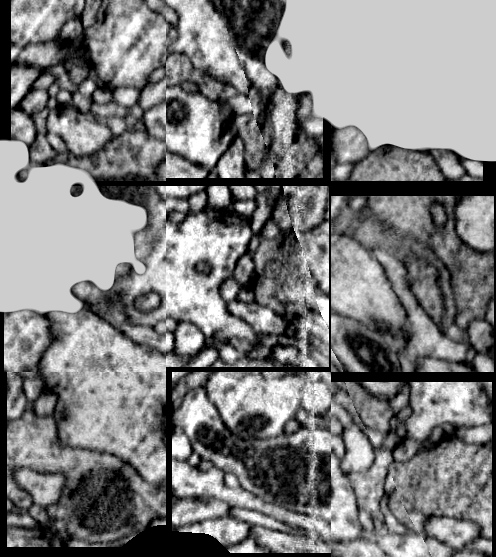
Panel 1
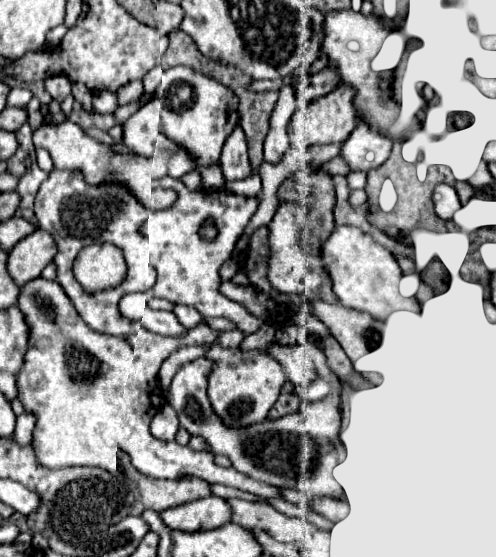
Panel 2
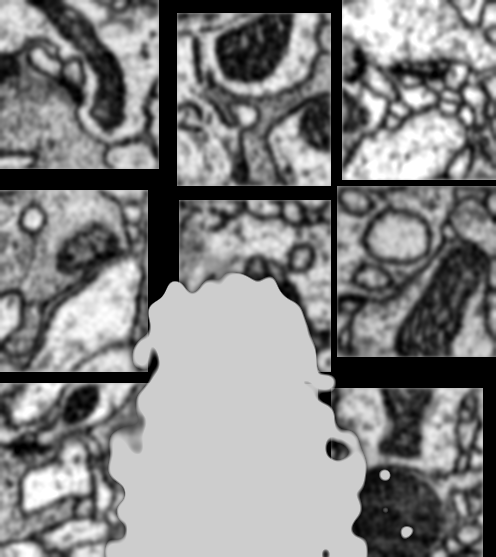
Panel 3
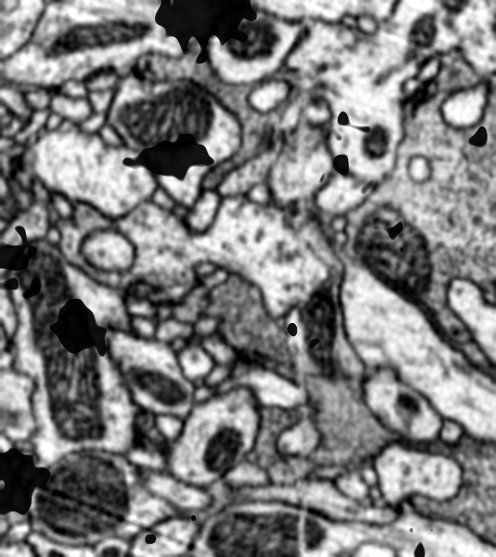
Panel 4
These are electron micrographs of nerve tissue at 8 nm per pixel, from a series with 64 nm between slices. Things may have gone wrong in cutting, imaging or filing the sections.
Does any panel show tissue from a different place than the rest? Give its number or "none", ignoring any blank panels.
none

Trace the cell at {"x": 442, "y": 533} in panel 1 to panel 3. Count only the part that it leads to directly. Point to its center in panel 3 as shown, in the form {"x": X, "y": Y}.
{"x": 72, "y": 533}

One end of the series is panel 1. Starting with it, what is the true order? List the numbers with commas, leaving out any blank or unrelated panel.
1, 2, 3, 4

